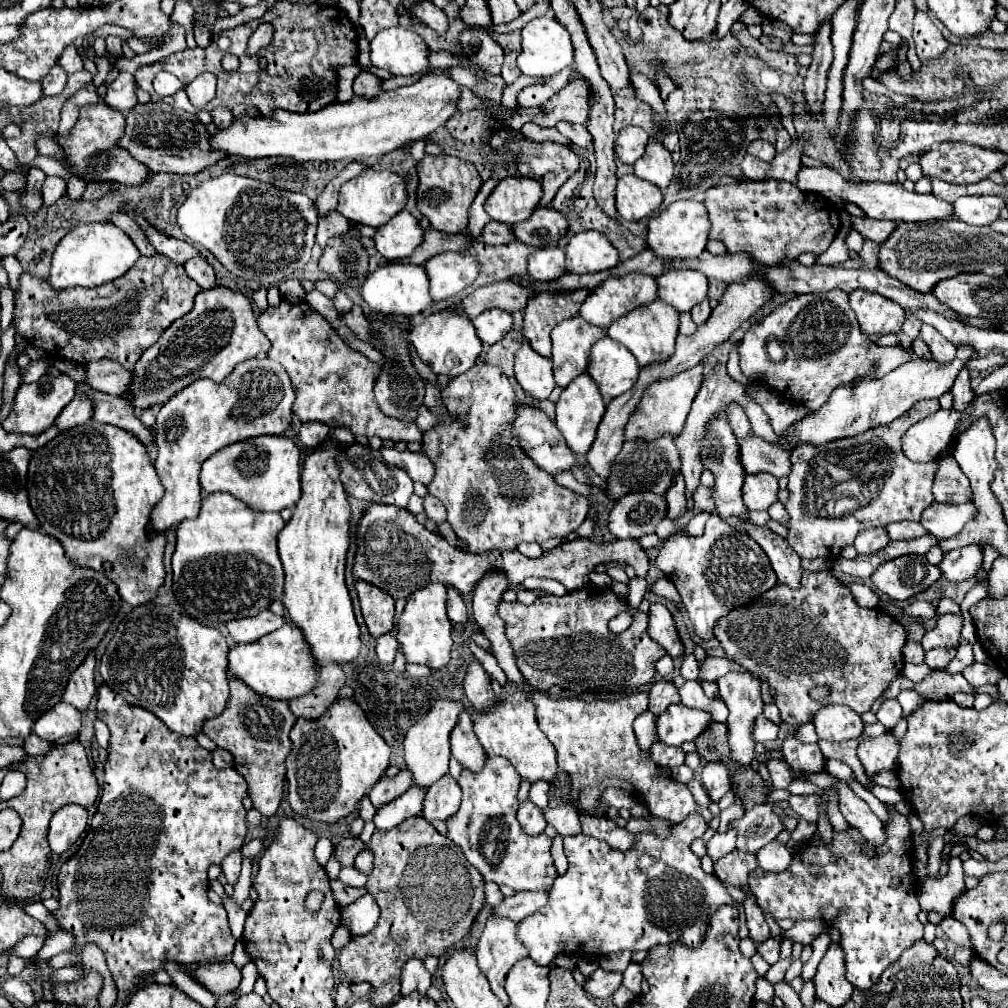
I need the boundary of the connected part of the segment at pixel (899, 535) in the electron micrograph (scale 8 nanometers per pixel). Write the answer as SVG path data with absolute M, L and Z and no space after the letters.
M892 522L886 526L886 534L890 540L908 540L908 538L918 538L926 530L918 522Z

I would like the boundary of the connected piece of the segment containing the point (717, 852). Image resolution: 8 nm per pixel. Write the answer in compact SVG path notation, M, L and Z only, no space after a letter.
M728 830L724 836L712 836L712 840L708 840L706 846L708 846L708 856L716 862L736 848L736 832Z

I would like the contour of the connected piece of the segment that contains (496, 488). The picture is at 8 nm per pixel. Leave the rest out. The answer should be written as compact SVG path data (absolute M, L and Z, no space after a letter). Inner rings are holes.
M476 364L470 370L466 370L464 374L460 374L458 378L452 378L452 382L442 390L442 398L444 398L448 414L444 418L440 418L440 426L436 426L430 432L424 432L422 452L430 454L434 466L436 466L436 476L434 476L434 482L428 486L428 490L430 490L430 494L434 498L438 498L446 506L446 510L448 510L448 522L450 522L452 530L456 532L456 536L460 540L466 540L466 544L468 544L466 550L514 550L516 544L520 544L520 542L538 542L540 544L540 542L548 540L548 538L554 538L554 536L562 536L564 538L564 536L568 536L570 532L574 532L584 522L584 518L588 514L588 500L582 494L574 494L572 490L568 490L564 486L558 486L548 472L544 472L542 468L538 468L530 458L526 458L526 454L522 454L522 448L518 446L518 440L514 440L514 434L512 434L510 426L512 426L512 420L514 420L516 398L514 398L514 390L512 390L506 374L502 374L502 370L498 370L496 366ZM454 416L458 416L460 422L456 422Z

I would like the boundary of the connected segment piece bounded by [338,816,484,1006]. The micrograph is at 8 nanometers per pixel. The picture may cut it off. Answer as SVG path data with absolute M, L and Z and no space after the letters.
M412 816L392 830L376 830L368 848L376 856L374 860L376 866L368 876L364 888L368 894L376 898L382 914L378 926L372 932L364 936L354 936L350 944L346 944L338 952L338 960L350 984L370 982L374 986L370 1002L374 1006L386 1006L392 1004L392 1000L396 1000L400 994L400 970L406 964L406 960L410 958L424 960L430 954L442 956L452 946L470 936L474 918L484 906L484 878L470 862L466 862L462 850L458 850L454 842L450 842L446 836L434 830L434 826L426 822L422 816L416 818Z

